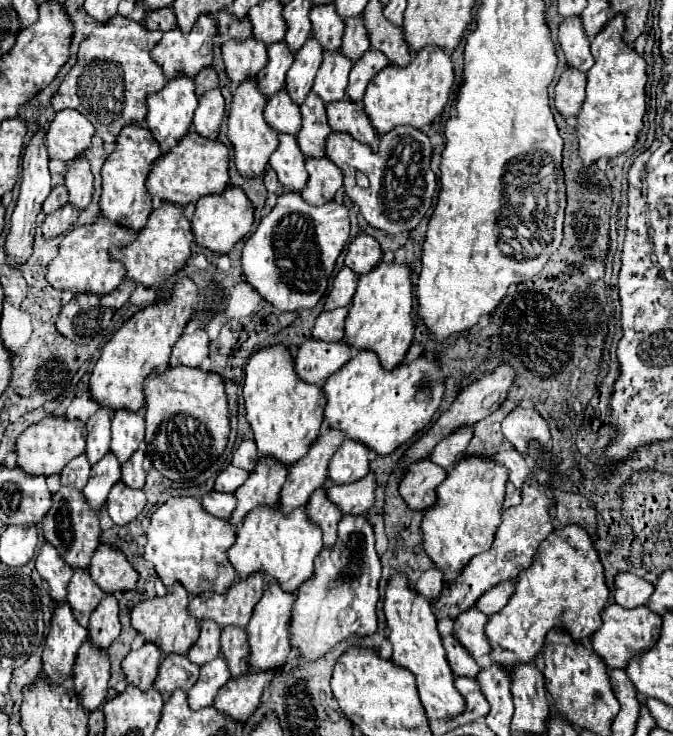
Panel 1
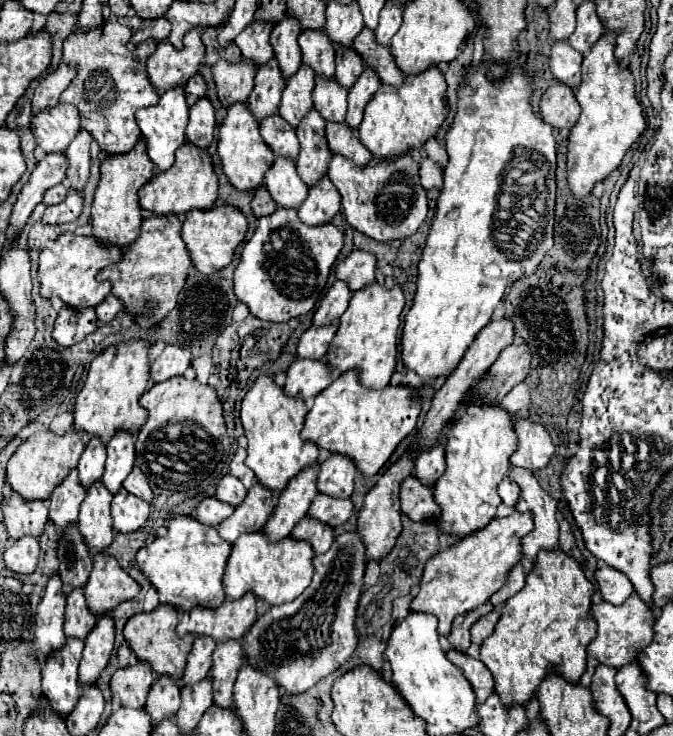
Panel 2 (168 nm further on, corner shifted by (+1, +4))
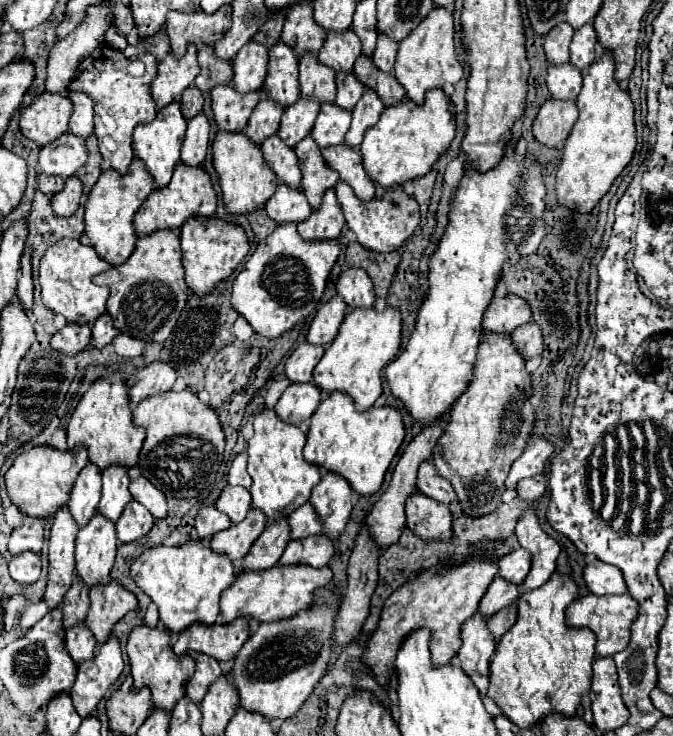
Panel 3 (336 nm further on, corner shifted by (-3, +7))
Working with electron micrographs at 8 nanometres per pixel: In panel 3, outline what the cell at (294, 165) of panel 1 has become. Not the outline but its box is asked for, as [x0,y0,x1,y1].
[266,184,312,224]

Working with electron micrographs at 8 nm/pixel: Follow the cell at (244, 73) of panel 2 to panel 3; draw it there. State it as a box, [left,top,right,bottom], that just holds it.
[210,84,260,134]

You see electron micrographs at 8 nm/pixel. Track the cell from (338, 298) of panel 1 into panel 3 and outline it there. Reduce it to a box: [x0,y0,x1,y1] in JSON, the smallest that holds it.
[306,296,348,346]

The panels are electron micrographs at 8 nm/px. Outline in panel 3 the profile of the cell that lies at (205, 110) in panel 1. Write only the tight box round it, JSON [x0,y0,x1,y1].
[180,114,210,166]

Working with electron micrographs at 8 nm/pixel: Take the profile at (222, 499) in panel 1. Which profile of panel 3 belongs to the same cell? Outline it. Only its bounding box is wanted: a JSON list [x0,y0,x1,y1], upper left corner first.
[194,506,230,540]

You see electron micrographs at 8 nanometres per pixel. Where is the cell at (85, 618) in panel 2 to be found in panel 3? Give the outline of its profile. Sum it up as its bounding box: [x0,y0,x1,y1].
[66,622,96,666]

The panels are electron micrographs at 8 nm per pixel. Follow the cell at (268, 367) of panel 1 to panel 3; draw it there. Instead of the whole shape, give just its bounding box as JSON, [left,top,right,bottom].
[248,410,320,520]

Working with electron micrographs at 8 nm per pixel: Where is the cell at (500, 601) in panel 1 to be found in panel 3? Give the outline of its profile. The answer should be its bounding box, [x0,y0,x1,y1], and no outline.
[498,548,532,584]

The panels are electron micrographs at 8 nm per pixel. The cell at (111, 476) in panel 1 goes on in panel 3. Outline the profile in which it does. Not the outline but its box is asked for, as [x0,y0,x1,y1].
[76,514,116,588]

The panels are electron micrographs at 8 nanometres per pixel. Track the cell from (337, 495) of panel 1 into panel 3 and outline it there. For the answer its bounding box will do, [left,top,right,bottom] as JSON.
[288,504,322,540]

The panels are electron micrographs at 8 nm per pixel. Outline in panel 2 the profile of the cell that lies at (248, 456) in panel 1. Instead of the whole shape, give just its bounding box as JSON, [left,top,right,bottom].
[230,447,254,489]

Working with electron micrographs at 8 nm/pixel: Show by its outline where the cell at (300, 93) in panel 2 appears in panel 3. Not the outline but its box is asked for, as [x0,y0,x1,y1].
[278,100,318,148]

